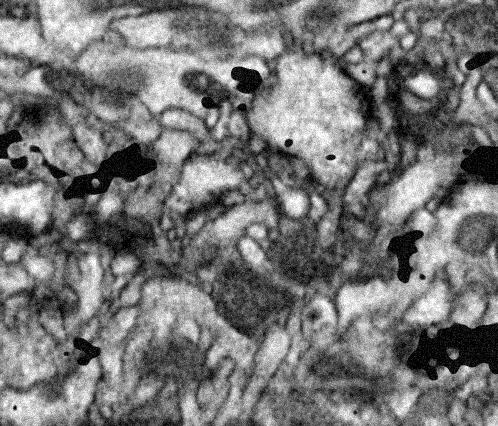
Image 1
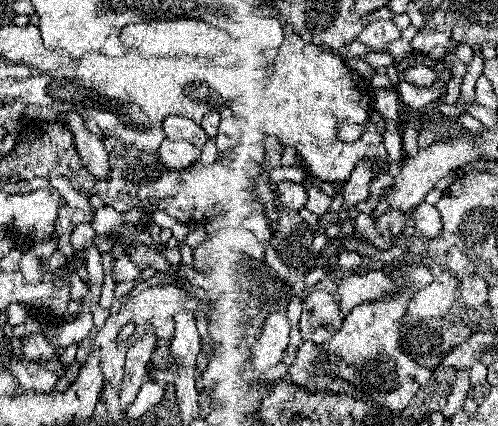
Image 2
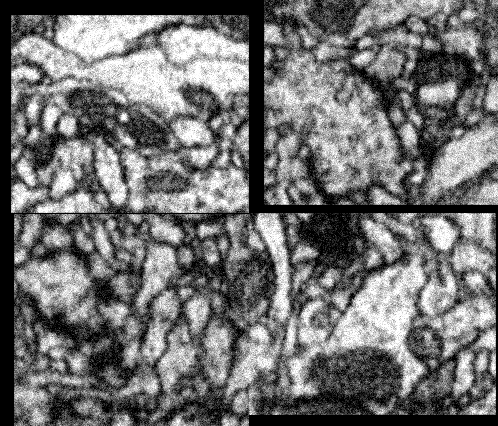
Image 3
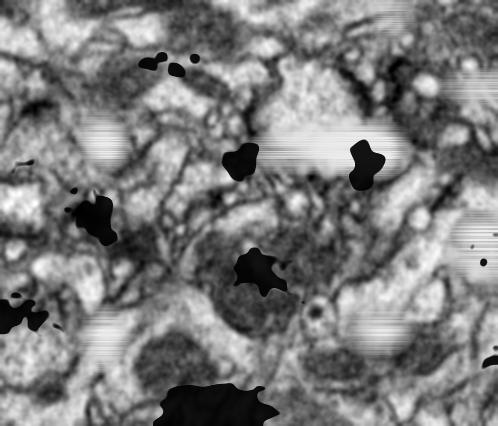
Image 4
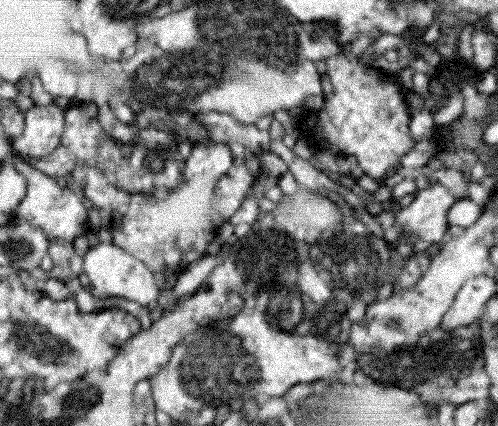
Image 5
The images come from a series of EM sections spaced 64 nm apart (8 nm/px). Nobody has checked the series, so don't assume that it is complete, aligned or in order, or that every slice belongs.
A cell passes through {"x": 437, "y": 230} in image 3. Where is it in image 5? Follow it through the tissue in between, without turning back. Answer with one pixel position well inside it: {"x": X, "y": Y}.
{"x": 465, "y": 213}

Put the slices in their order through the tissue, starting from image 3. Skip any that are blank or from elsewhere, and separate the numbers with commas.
3, 2, 1, 4, 5

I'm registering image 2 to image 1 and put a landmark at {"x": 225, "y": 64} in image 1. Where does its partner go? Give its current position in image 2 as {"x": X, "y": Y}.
{"x": 227, "y": 72}

